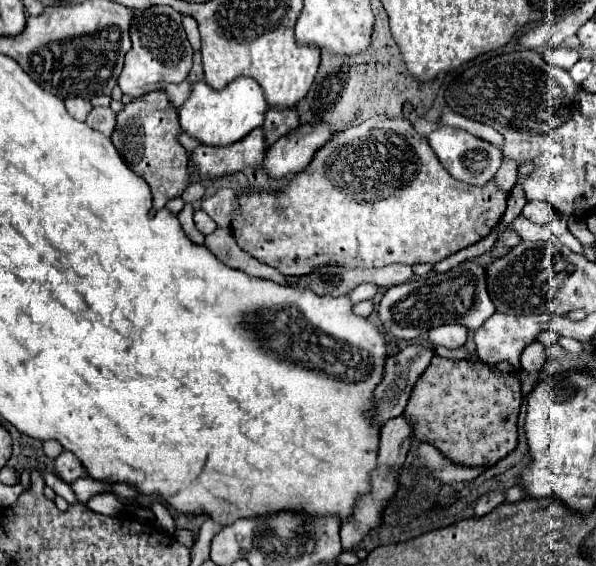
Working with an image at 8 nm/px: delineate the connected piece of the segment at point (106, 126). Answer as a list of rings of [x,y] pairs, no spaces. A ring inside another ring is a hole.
[[[93,107],[85,123],[109,137],[115,127],[115,113],[111,111],[111,107]]]

